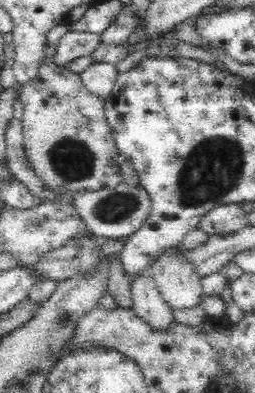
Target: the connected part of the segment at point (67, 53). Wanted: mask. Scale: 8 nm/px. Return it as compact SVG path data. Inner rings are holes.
M67 32L57 43L56 53L52 56L57 66L68 65L80 56L91 56L95 48L103 44L102 36L89 32Z

